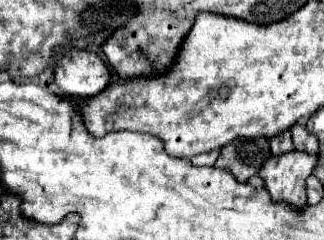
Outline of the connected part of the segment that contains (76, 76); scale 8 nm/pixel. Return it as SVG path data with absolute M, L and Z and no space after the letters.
M66 49L54 67L54 81L64 95L92 97L110 83L110 69L92 51Z

